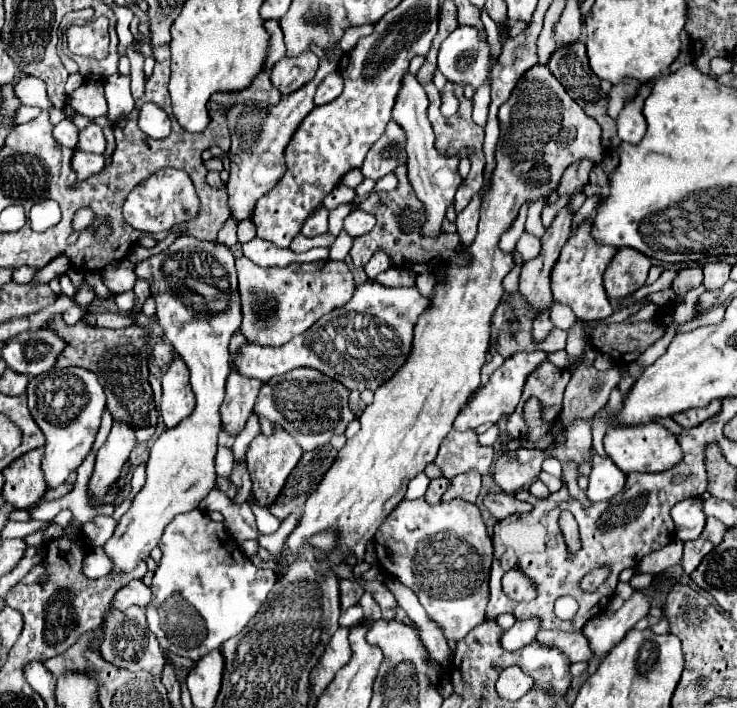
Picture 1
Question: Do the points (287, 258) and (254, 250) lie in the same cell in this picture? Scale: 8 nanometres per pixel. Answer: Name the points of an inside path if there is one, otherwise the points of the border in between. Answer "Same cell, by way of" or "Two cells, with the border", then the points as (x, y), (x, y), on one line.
Same cell, by way of (279, 257)

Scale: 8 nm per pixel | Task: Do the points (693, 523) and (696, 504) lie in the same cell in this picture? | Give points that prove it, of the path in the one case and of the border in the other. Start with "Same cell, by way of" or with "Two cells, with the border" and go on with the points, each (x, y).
Same cell, by way of (694, 514)

